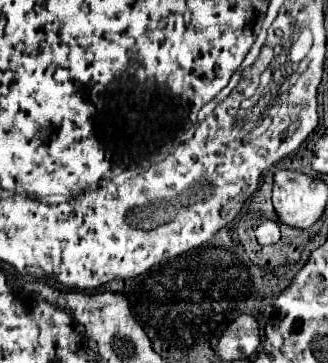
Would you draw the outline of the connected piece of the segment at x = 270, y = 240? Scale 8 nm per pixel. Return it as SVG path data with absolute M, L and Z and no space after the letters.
M267 220L267 222L263 222L263 224L257 226L255 234L257 234L257 242L261 246L271 246L271 244L279 242L279 224Z

